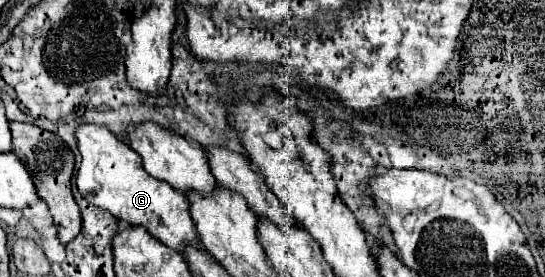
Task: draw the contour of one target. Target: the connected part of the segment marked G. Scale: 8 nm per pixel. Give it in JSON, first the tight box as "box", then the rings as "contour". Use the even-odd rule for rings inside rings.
{"box":[76,124,204,254],"contour":[[[82,124],[76,130],[76,138],[78,150],[82,154],[76,186],[92,206],[108,210],[112,216],[130,226],[144,226],[150,236],[180,254],[186,254],[188,246],[204,250],[190,214],[190,202],[170,184],[150,178],[150,174],[146,174],[142,166],[140,154],[136,154],[102,126]]]}

